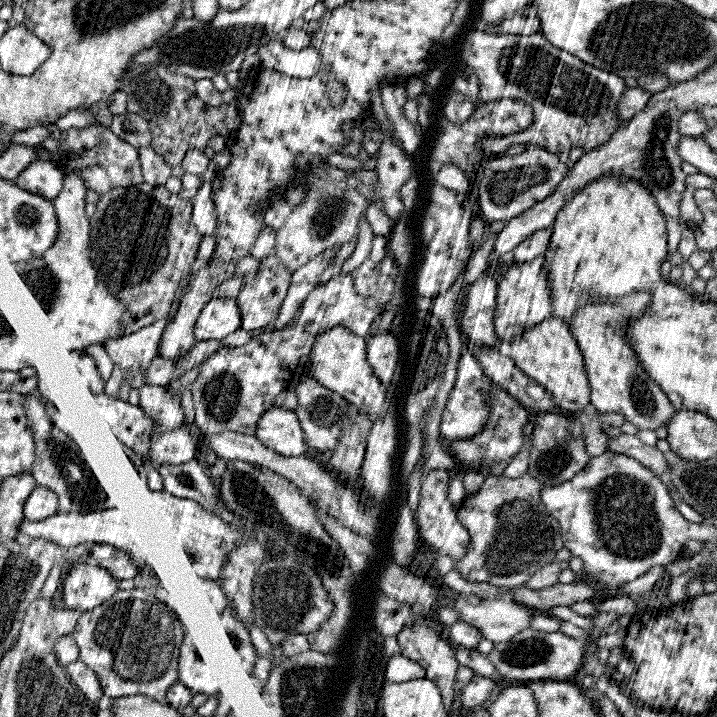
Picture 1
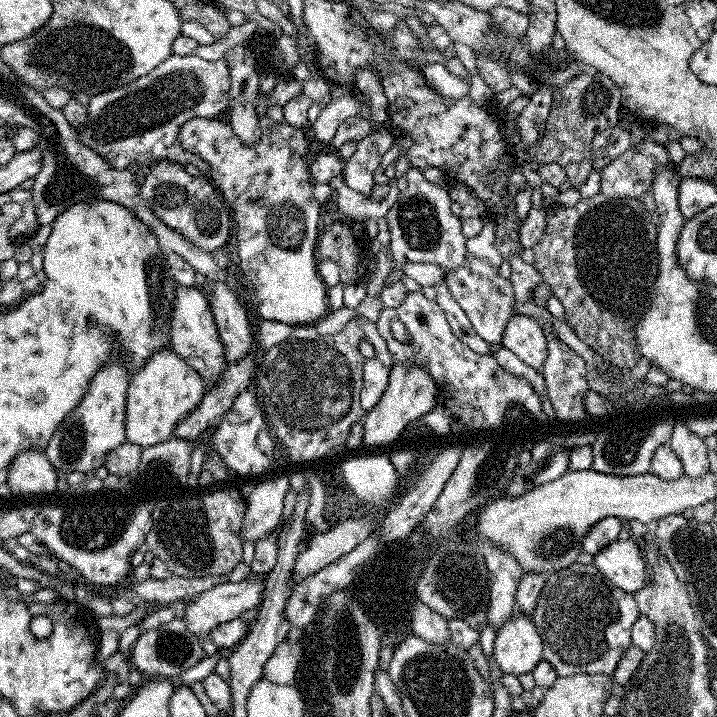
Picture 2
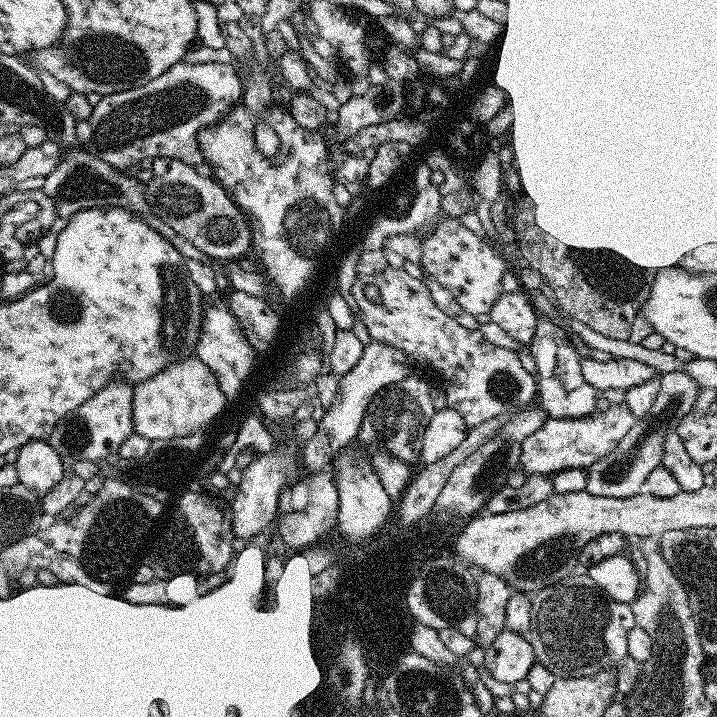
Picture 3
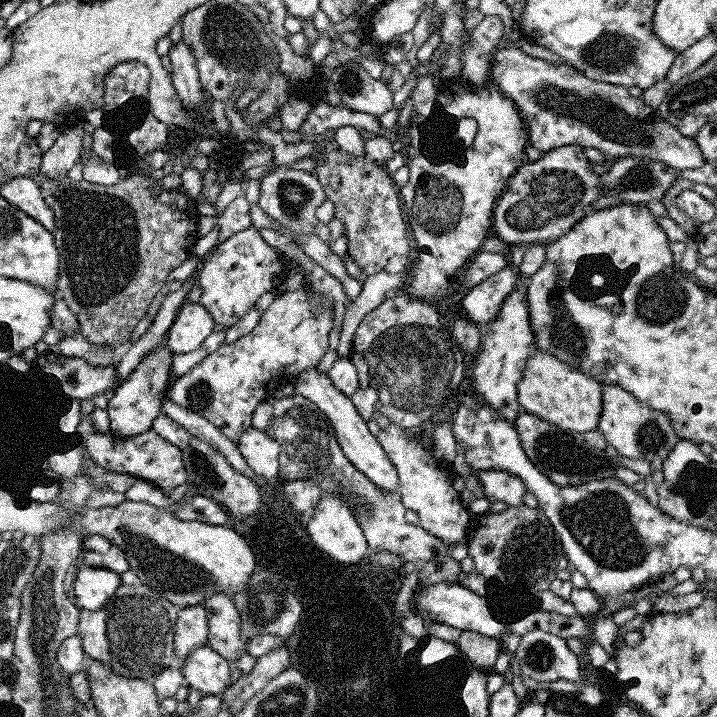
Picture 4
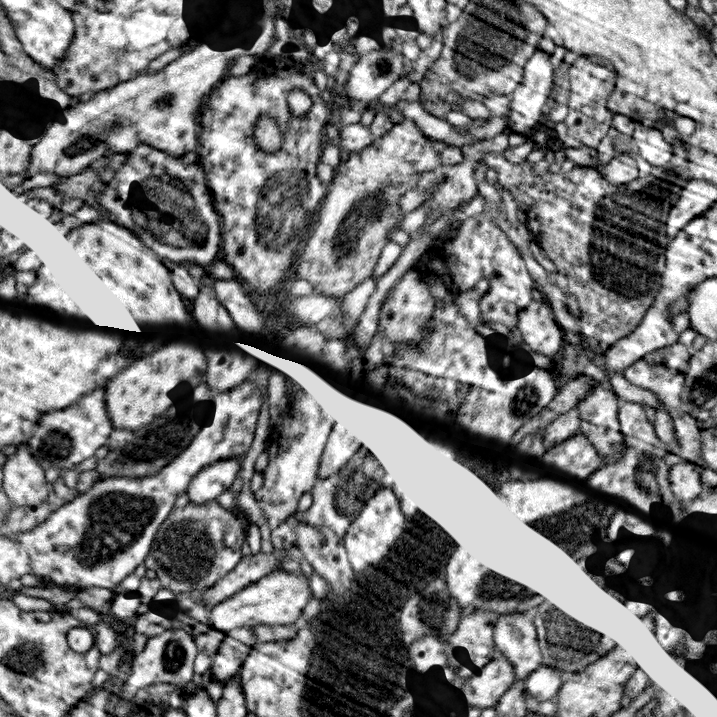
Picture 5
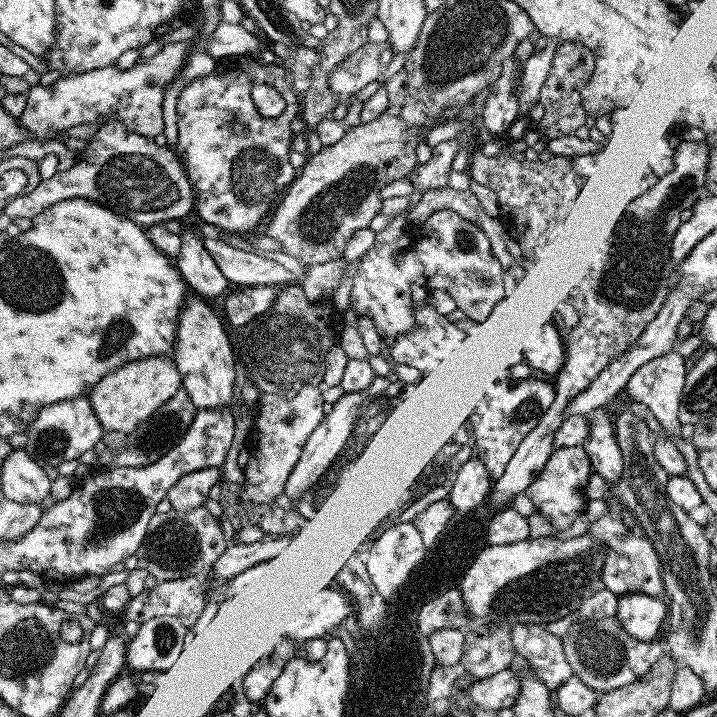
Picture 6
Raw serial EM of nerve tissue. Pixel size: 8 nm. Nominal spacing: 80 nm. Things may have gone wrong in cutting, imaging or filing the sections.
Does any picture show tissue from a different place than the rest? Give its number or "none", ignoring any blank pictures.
none

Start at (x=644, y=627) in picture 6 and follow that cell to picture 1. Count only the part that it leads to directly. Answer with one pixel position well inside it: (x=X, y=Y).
(x=87, y=586)

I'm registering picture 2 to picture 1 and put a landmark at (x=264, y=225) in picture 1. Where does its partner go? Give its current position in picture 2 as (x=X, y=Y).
(x=481, y=238)

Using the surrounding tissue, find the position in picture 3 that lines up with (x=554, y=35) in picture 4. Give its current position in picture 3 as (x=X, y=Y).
(x=173, y=43)

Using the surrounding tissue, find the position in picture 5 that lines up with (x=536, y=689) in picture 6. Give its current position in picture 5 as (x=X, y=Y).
(x=512, y=684)

